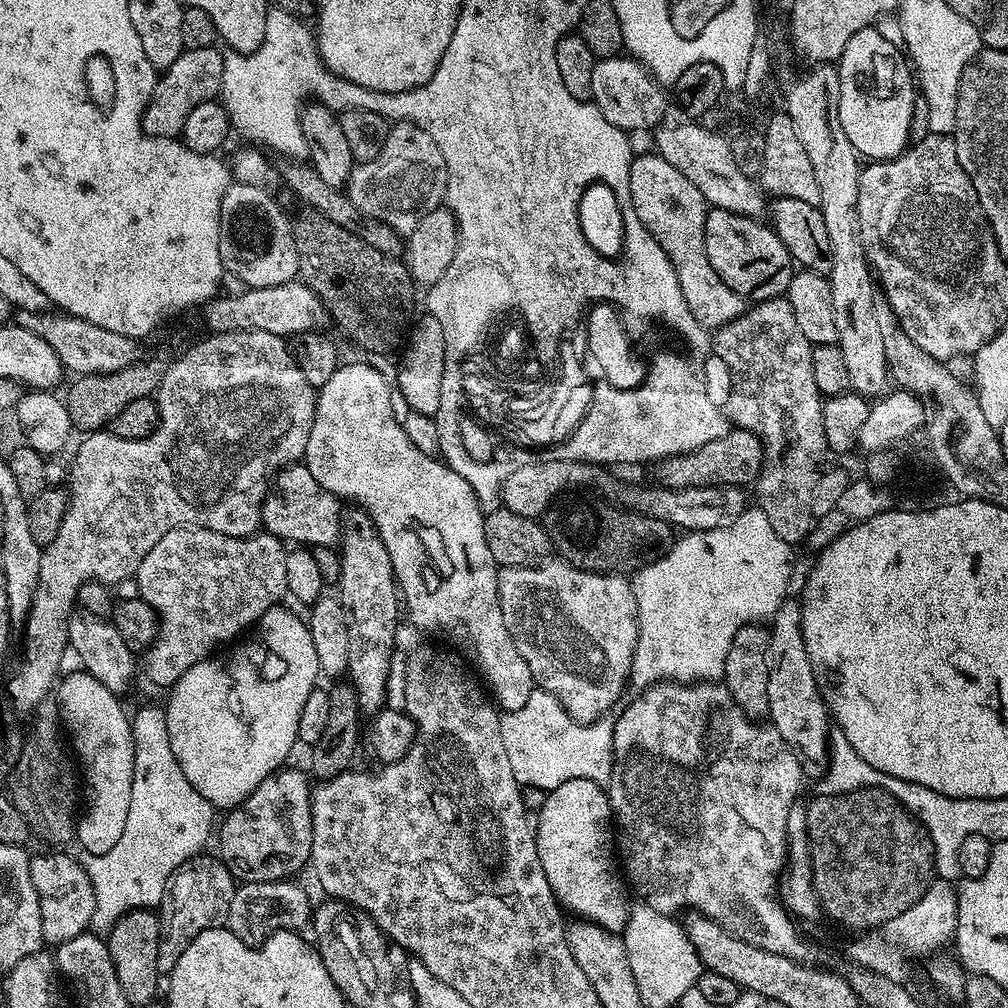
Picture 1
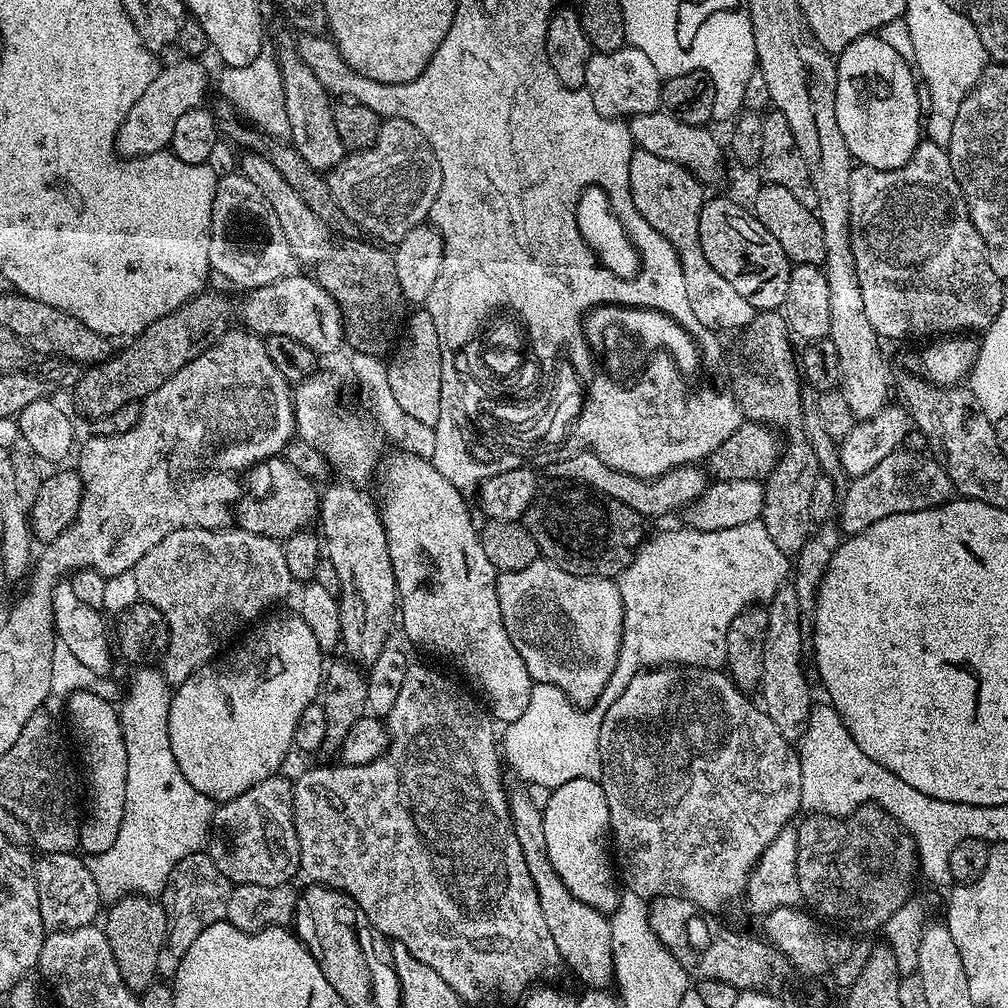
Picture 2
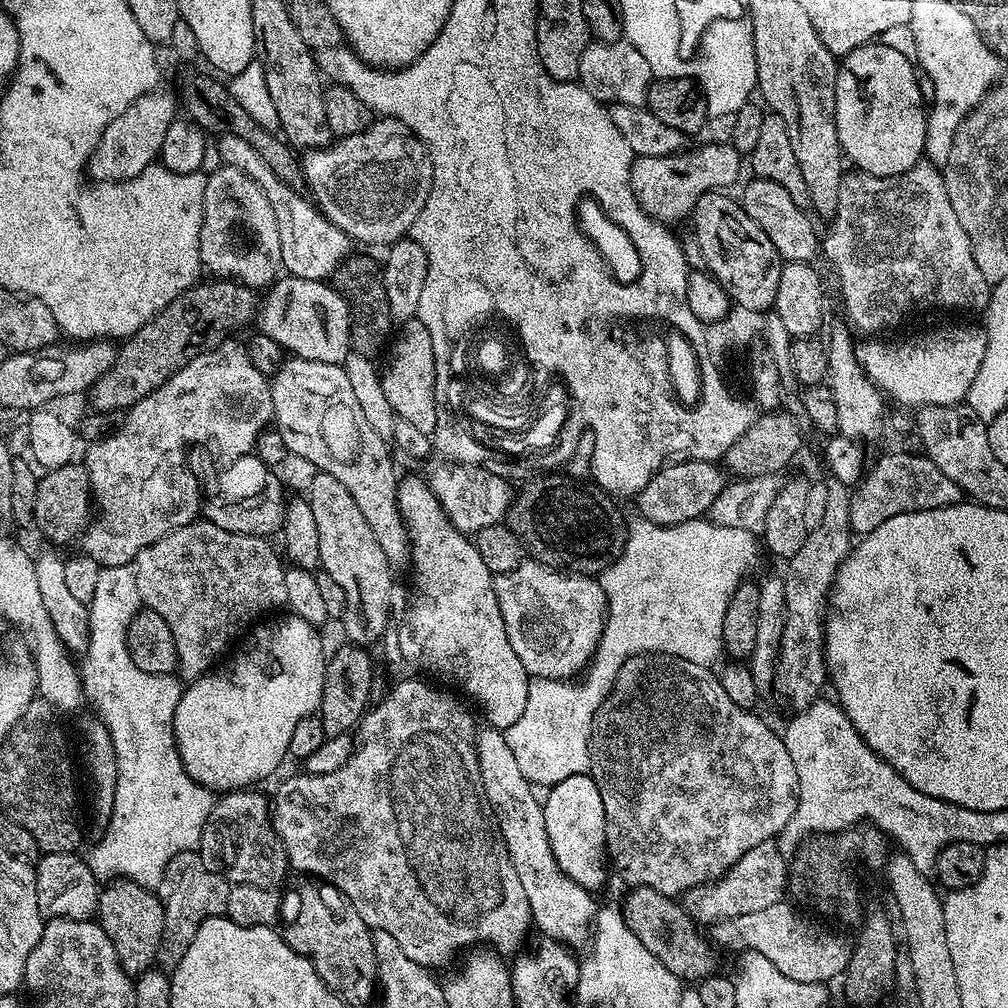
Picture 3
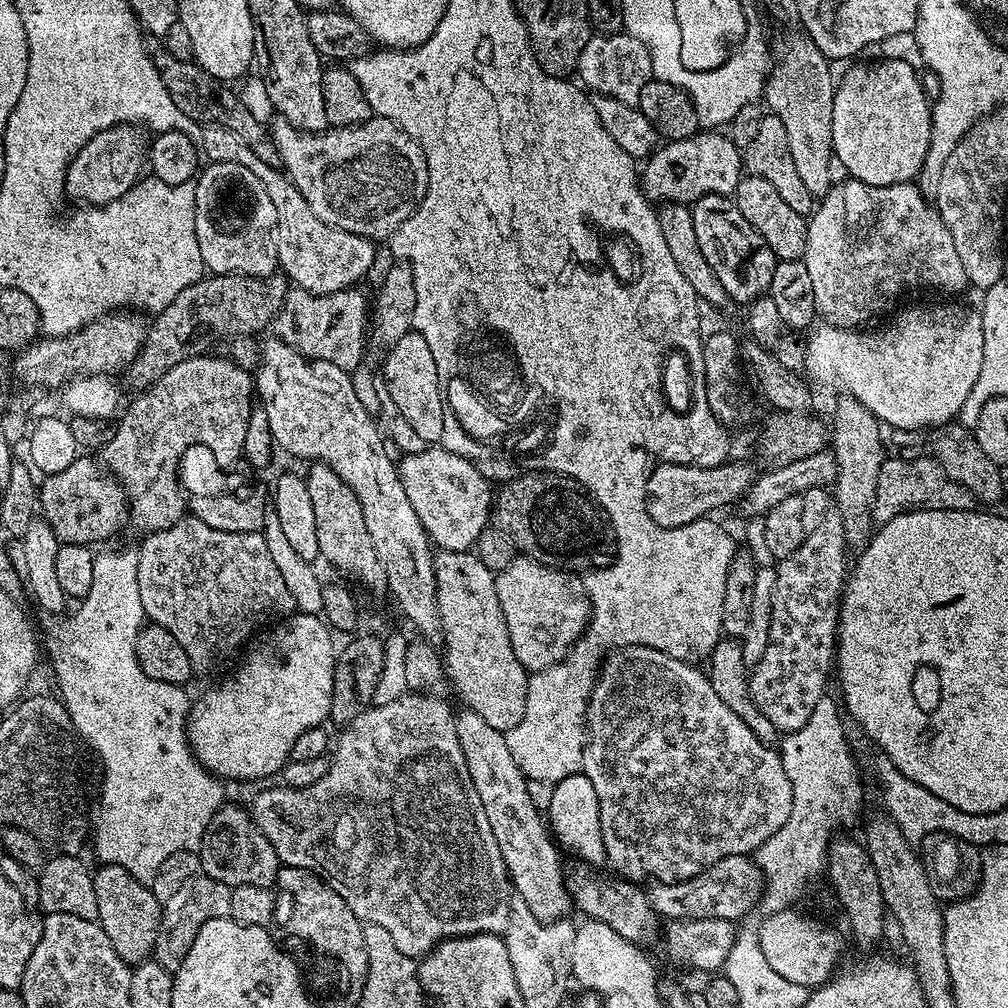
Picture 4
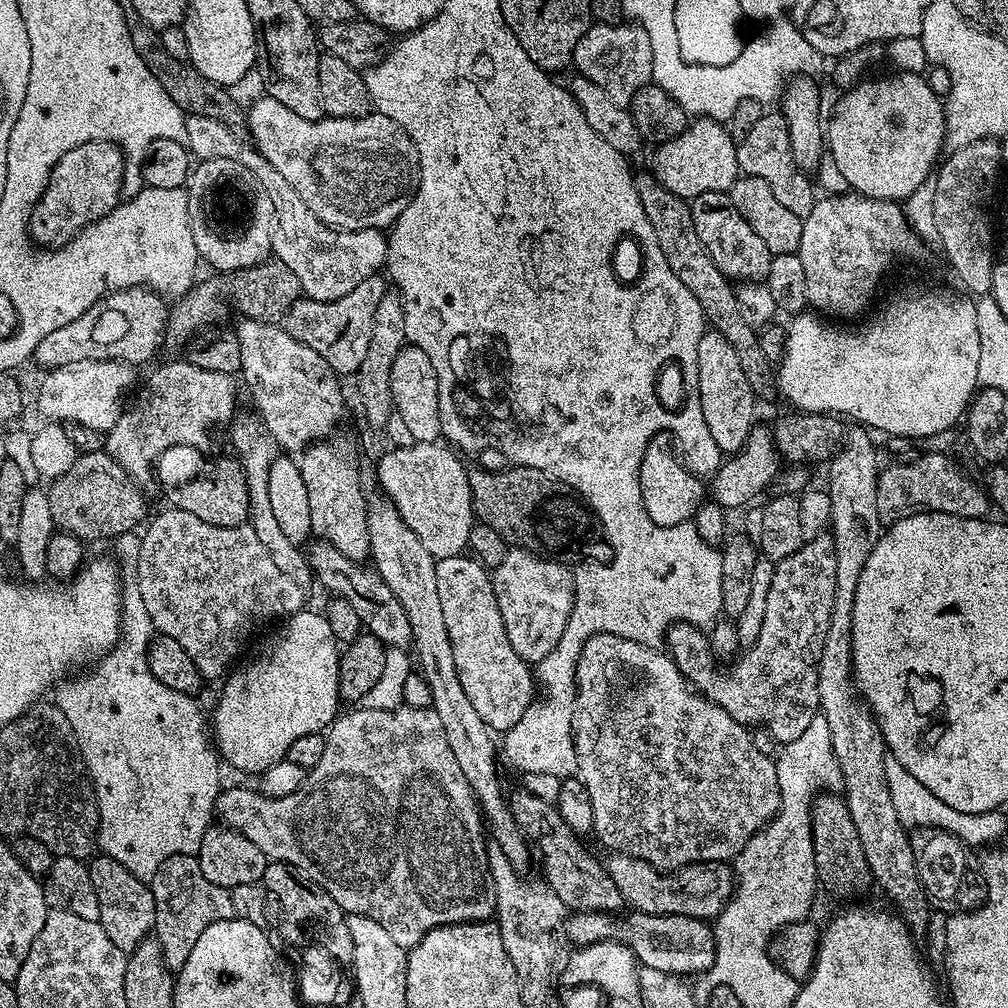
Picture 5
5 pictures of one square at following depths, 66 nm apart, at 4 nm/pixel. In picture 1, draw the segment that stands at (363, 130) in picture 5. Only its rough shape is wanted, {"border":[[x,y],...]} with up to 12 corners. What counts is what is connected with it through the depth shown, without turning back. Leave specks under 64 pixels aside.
{"border":[[389,127],[378,158],[353,167],[361,216],[407,234],[444,204],[434,138]]}

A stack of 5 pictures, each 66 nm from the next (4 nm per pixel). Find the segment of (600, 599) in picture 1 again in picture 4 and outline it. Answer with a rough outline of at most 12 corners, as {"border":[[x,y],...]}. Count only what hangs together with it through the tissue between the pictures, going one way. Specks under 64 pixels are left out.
{"border":[[517,555],[495,573],[529,673],[563,660],[592,615],[584,581]]}

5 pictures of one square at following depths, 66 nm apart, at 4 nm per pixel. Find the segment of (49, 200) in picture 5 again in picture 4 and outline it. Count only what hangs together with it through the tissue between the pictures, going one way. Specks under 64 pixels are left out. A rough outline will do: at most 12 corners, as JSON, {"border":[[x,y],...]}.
{"border":[[115,124],[78,150],[63,195],[114,202],[141,179],[146,136]]}

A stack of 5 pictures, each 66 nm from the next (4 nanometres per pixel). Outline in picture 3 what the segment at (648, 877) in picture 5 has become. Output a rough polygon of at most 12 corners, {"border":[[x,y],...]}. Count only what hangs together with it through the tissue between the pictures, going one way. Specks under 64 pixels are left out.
{"border":[[772,840],[683,893],[693,921],[754,914],[785,899],[790,868]]}

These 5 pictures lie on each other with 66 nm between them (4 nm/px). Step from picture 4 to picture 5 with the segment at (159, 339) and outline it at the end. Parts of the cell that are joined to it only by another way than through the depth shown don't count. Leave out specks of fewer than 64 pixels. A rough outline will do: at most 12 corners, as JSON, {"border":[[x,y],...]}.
{"border":[[269,258],[201,279],[168,313],[163,347],[183,349],[236,299],[241,317],[283,321],[301,299]]}

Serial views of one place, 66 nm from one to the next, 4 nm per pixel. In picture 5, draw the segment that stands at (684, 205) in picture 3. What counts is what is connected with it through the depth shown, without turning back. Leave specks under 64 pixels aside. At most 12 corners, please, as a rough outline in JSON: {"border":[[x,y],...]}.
{"border":[[693,119],[655,149],[656,181],[689,202],[741,175],[721,121]]}

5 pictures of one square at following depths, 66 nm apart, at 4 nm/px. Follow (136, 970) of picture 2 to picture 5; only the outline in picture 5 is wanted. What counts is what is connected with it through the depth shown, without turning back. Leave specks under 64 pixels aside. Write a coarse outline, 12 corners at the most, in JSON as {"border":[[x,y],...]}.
{"border":[[87,861],[100,925],[125,954],[156,926],[154,894],[122,862]]}

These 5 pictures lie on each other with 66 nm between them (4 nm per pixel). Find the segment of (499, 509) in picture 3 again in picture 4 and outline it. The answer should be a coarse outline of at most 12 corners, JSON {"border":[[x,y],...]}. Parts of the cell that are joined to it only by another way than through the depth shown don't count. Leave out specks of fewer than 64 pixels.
{"border":[[442,446],[398,464],[406,498],[446,552],[489,527],[493,485]]}

